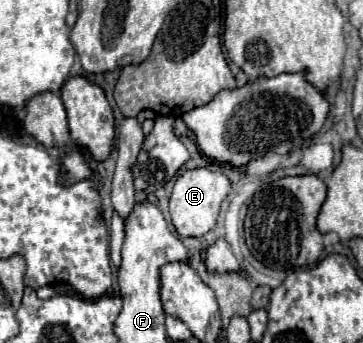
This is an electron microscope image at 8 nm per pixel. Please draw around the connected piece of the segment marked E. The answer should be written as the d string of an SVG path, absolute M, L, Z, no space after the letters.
M192 168L184 170L172 190L170 196L170 216L180 236L204 236L208 230L216 226L216 218L220 212L220 204L230 192L230 180L222 172L212 172L208 168Z

